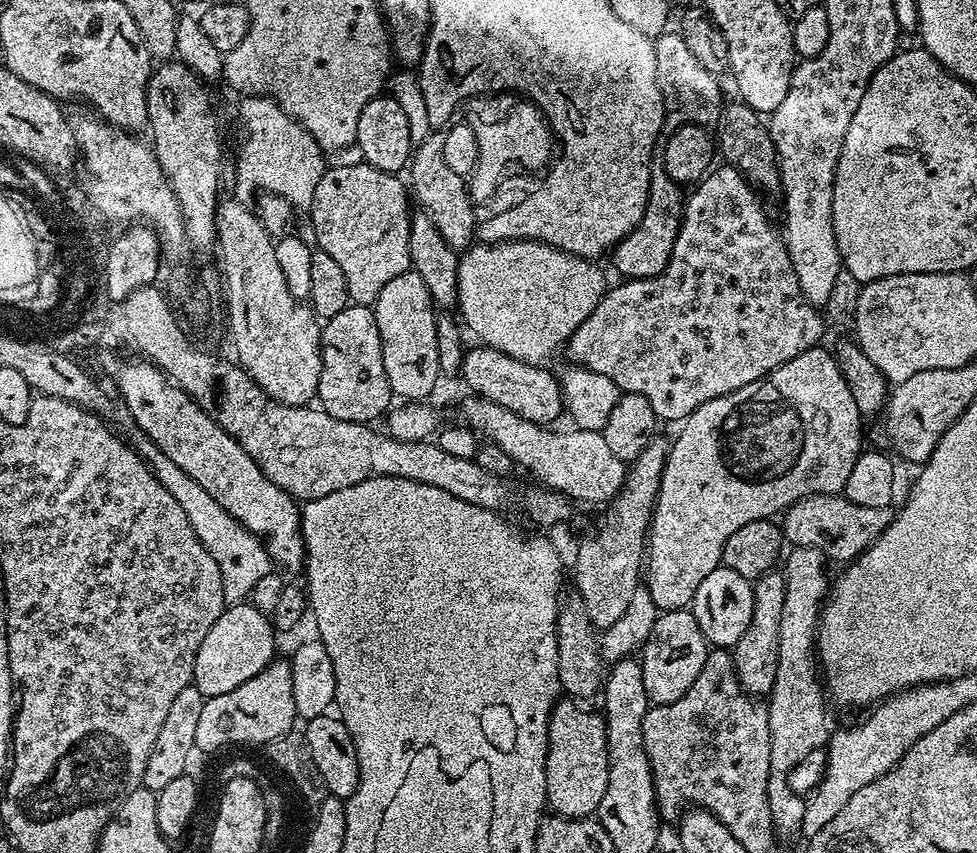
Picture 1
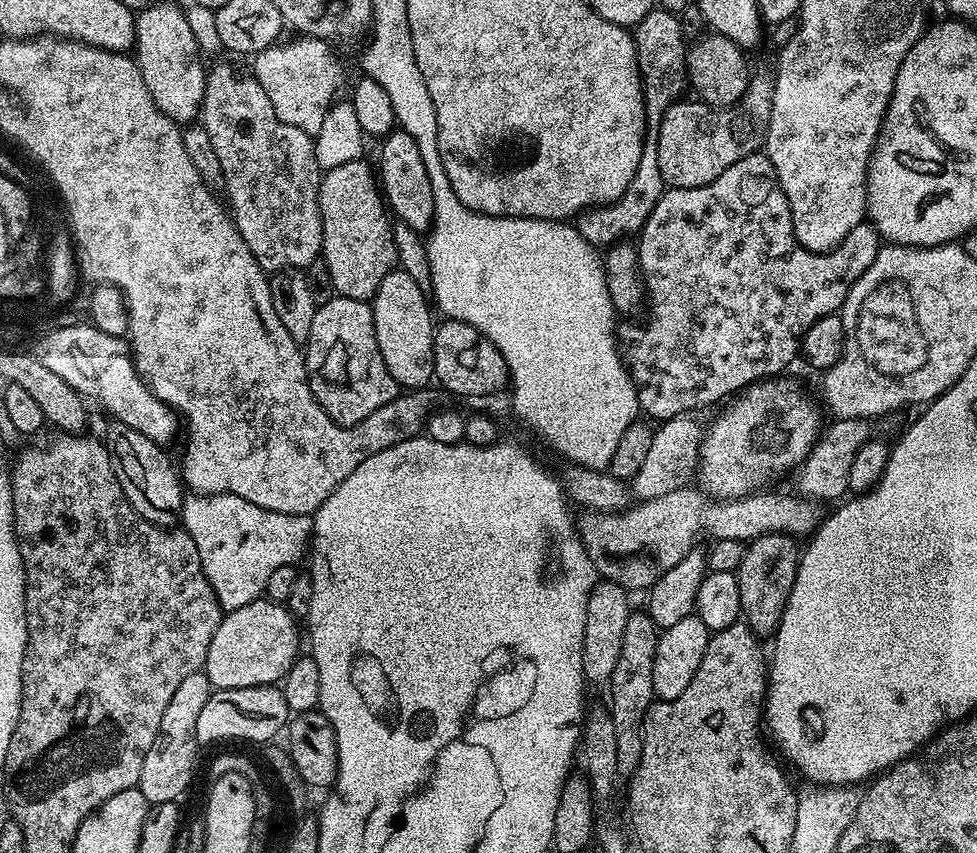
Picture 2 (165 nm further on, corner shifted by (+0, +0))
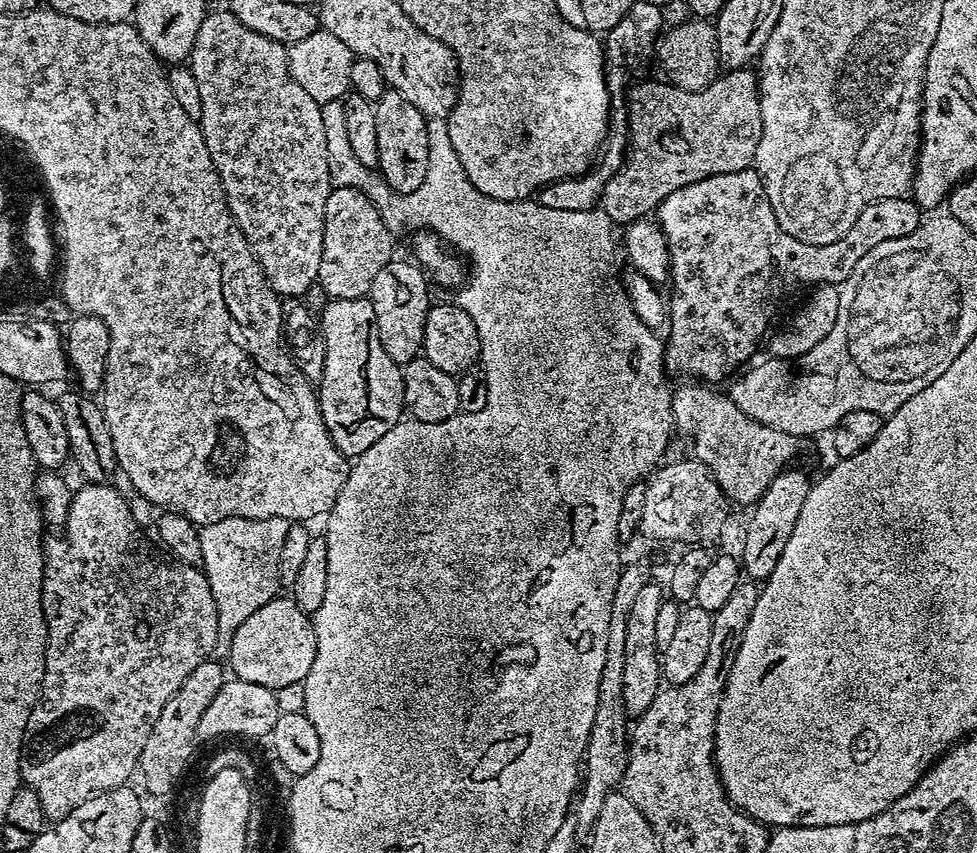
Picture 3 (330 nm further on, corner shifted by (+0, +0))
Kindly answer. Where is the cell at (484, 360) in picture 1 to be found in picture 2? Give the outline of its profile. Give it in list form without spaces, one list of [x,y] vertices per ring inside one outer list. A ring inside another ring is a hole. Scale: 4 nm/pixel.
[[[445,319],[434,328],[434,380],[456,396],[492,396],[509,387],[508,367],[502,354],[474,326]],[[444,323],[444,324],[440,324]]]

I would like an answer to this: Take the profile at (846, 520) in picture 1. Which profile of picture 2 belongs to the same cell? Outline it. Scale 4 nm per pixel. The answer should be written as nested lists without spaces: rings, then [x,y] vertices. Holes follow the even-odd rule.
[[[685,486],[678,490],[670,490],[670,494],[662,494],[662,498],[650,498],[633,503],[623,512],[585,511],[584,517],[579,517],[578,520],[580,540],[590,562],[605,581],[620,584],[626,590],[648,590],[663,572],[680,562],[687,552],[693,551],[697,547],[696,540],[702,539],[704,535],[708,535],[712,540],[751,542],[771,532],[780,532],[793,538],[807,538],[819,528],[822,511],[820,512],[821,505],[817,501],[799,494],[775,496],[768,491],[757,490],[738,500],[717,500],[699,487]]]

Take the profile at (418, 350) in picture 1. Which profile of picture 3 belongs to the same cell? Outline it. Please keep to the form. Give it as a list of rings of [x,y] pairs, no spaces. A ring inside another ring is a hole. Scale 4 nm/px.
[[[393,258],[386,266],[382,266],[382,270],[378,270],[374,278],[374,286],[370,293],[382,350],[386,350],[386,354],[390,354],[392,361],[401,366],[421,355],[426,314],[430,307],[429,277],[425,275],[419,264],[411,259],[408,260]]]

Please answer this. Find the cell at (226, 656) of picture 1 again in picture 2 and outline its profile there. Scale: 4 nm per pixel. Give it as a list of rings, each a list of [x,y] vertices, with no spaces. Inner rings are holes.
[[[267,598],[227,613],[221,619],[218,630],[214,630],[214,638],[210,638],[210,650],[202,669],[210,678],[213,689],[249,688],[283,681],[302,652],[302,632],[296,629],[296,625],[297,618],[288,612],[283,603]]]

